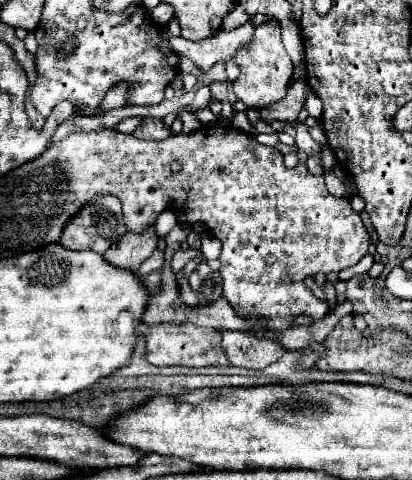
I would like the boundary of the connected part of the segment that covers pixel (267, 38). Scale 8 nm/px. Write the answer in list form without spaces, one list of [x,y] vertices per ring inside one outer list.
[[[272,19],[266,23],[260,23],[254,27],[252,41],[238,49],[236,53],[236,63],[240,65],[240,77],[232,83],[236,97],[246,105],[246,107],[266,107],[270,103],[280,101],[286,95],[286,87],[292,79],[292,59],[286,53],[280,37],[280,21]]]

